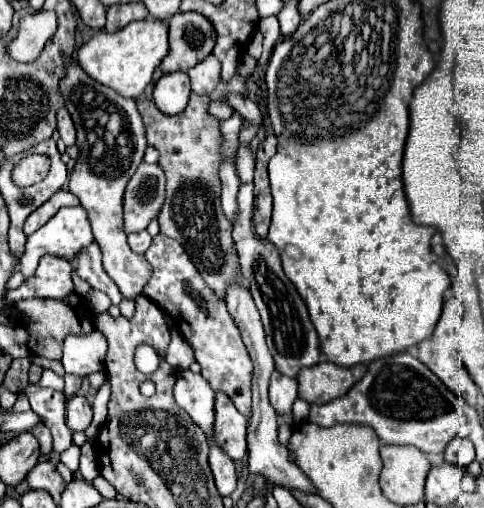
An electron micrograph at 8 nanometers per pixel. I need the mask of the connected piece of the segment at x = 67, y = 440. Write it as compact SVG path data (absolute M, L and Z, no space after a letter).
M29 384L25 388L25 394L31 402L31 410L39 414L45 422L45 426L53 434L53 450L57 454L65 452L73 440L73 432L65 424L65 396L63 392L51 390L51 388L41 388L37 384Z

